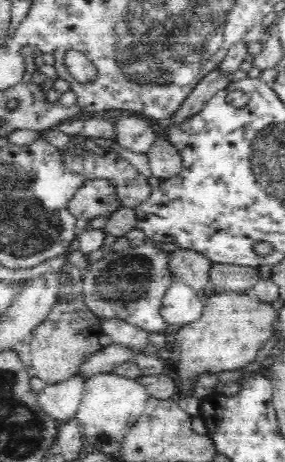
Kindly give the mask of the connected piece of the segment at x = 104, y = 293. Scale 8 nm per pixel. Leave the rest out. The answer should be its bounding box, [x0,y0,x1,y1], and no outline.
[83,242,175,332]

